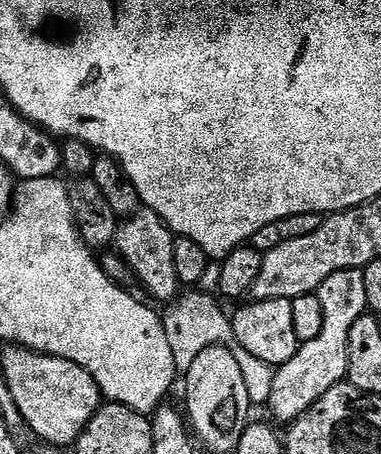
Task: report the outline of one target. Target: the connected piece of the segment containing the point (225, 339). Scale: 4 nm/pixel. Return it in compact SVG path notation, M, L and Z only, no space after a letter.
M189 290L174 299L164 309L162 322L178 373L184 374L189 371L191 364L203 349L211 346L226 346L238 361L239 368L242 369L243 382L247 387L250 403L255 406L266 405L271 394L274 369L265 361L256 359L242 346L236 345L232 319L227 312L226 314L223 312L218 303L220 304L220 301L212 294L206 294L200 290Z

